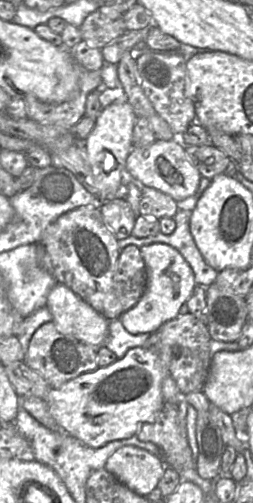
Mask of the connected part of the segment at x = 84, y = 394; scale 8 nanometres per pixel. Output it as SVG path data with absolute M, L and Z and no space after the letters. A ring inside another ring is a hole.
M142 346L135 347L106 367L98 367L65 382L59 388L51 388L45 402L52 417L67 434L87 446L99 448L109 442L135 436L142 425L157 414L165 402L161 384L168 374L160 354L150 352Z

